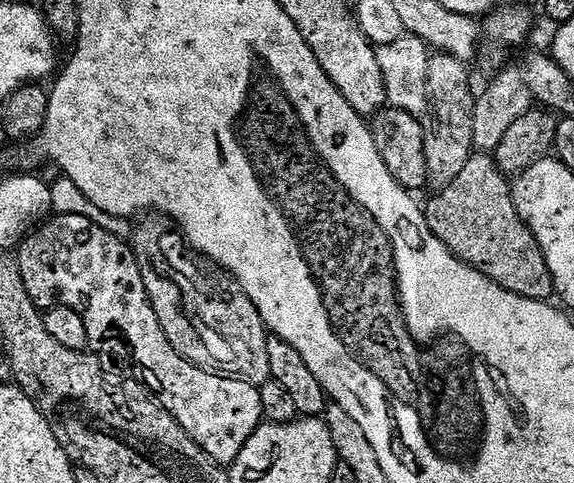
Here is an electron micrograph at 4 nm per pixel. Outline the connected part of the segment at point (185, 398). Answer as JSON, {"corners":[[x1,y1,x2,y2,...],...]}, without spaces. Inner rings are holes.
{"corners":[[55,215,34,228,22,241,16,255,20,274,24,277,24,287,28,289,28,298,32,298,37,308,45,310,63,304,76,310,76,314,84,318,84,326,88,326,88,334,94,342,98,342,101,336,108,335,115,328,126,339,130,356,142,371,141,383,153,393,162,408,168,410,168,414,172,414,176,422,180,422,183,430,202,447,204,454,223,466,234,463,240,450,244,449,244,444,264,420,258,388,229,374,197,368,191,360,184,359,174,349,172,342,168,342,168,334,164,334,156,318,156,310,152,310,150,299,144,290,140,266,134,257,134,249,127,241,113,237,86,217]]}

